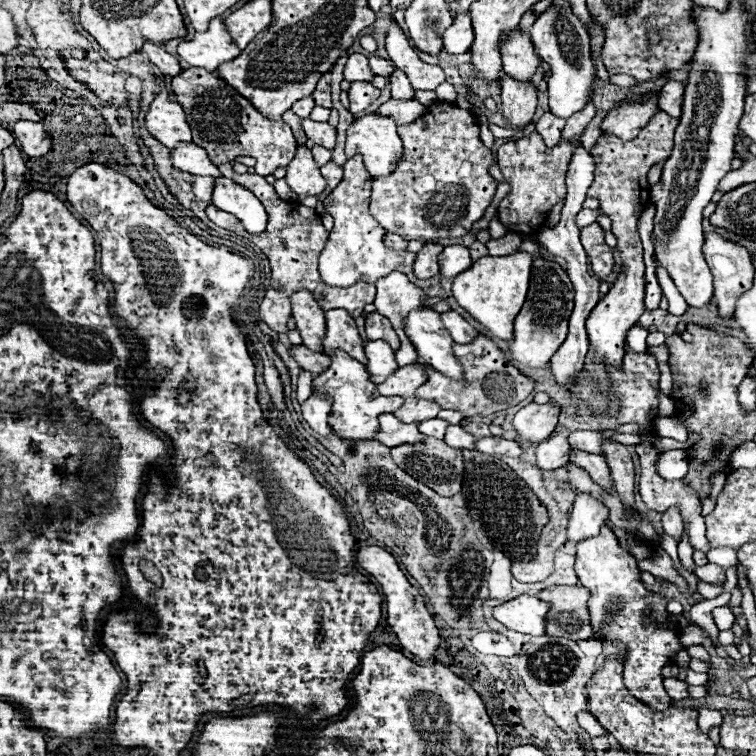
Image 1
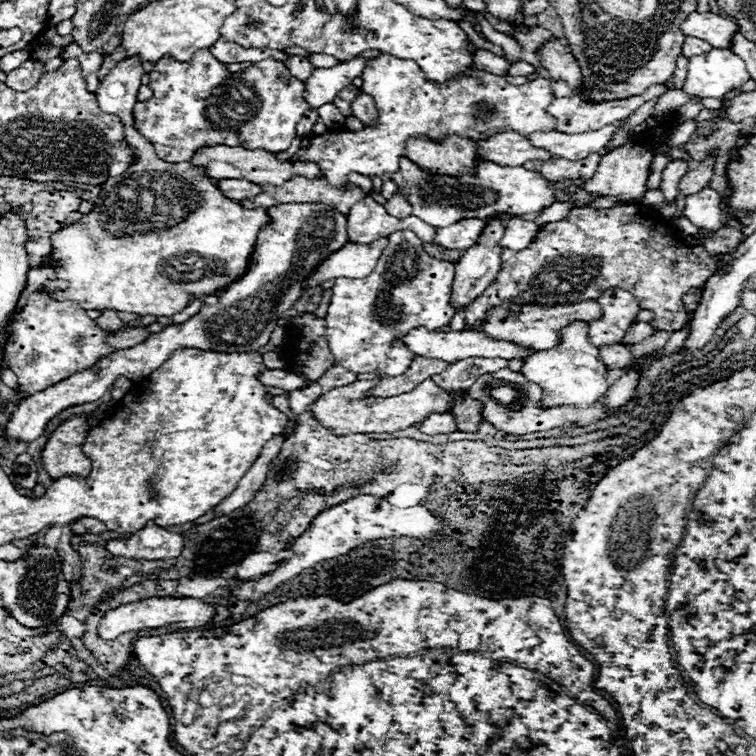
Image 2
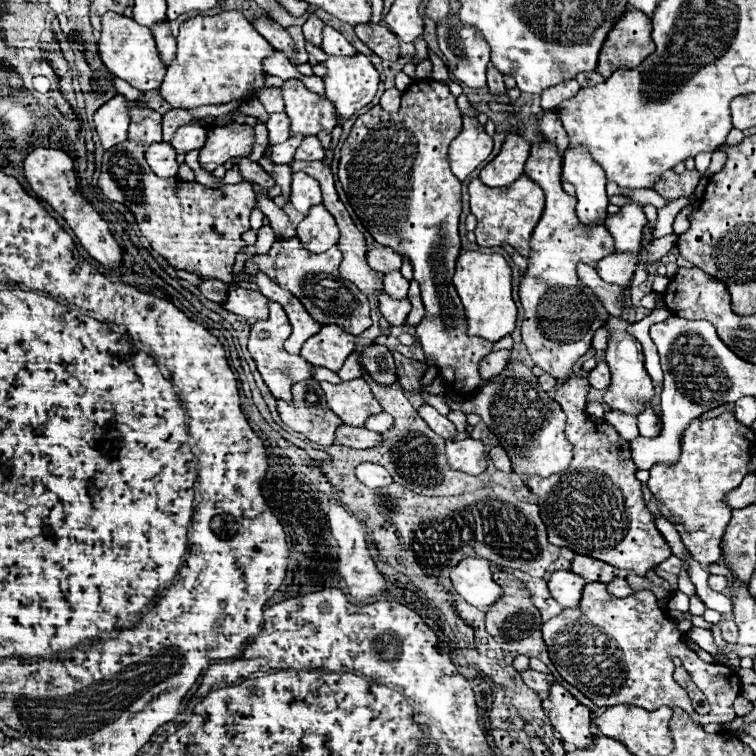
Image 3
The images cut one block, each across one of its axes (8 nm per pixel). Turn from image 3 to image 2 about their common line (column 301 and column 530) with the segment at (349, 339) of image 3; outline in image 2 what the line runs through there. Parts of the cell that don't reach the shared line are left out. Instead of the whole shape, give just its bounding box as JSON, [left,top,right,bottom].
[404,326,532,360]

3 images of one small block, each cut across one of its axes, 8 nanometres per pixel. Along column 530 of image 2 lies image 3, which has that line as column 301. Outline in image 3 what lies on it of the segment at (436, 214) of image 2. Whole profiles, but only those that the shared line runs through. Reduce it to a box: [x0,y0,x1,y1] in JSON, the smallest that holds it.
[290,172,322,214]

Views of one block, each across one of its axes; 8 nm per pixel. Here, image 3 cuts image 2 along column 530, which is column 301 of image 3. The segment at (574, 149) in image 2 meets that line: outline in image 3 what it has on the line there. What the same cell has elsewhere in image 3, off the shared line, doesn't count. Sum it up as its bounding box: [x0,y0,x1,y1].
[272,134,304,164]

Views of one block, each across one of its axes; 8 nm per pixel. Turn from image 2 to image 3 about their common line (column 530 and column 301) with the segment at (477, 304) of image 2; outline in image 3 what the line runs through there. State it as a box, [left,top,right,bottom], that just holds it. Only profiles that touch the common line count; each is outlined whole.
[244,236,372,336]

